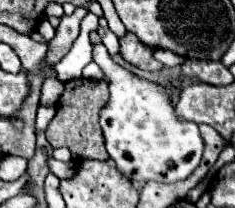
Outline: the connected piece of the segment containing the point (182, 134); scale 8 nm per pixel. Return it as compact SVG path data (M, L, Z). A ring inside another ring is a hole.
M92 44L92 56L102 68L104 80L110 82L110 100L100 112L100 126L104 130L106 150L118 164L120 172L138 182L186 180L200 164L204 150L198 126L192 122L180 122L166 90L160 84L138 78L114 64L104 44Z

